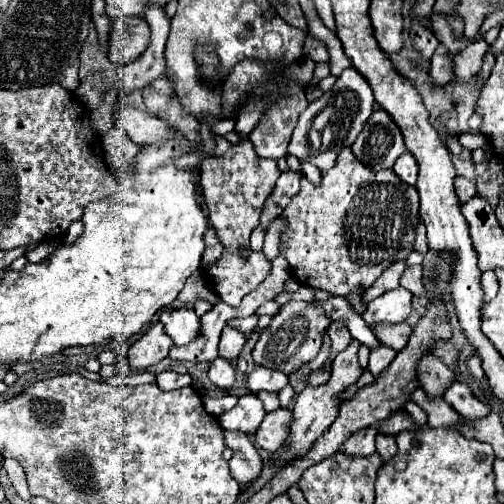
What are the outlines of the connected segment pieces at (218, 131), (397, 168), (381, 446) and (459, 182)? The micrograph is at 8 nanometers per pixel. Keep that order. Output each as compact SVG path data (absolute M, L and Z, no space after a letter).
M207 117L205 121L207 121L207 123L211 125L213 132L216 135L222 135L222 136L229 132L234 131L236 124L235 120L227 119L227 120L215 121L215 119L211 119L211 117Z
M405 151L405 153L395 161L393 171L399 173L401 181L405 181L405 183L409 183L409 185L415 185L415 181L417 181L417 173L419 173L419 167L415 165L415 157L411 157L411 153Z
M377 435L377 453L381 455L383 461L389 461L397 453L395 437L393 435Z
M457 177L455 179L455 193L457 193L457 199L461 203L465 203L467 199L471 199L475 195L475 191L477 191L477 187L469 179L465 179L465 177Z

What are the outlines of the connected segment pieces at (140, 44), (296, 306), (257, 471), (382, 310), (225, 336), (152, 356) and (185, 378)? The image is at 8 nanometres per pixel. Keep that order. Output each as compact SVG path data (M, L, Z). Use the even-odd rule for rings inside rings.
M119 17L109 35L109 59L117 65L135 61L149 43L149 25L143 17Z
M289 301L281 307L281 311L273 317L269 327L263 329L259 335L259 341L253 349L253 361L257 365L283 371L285 375L291 375L297 371L303 363L309 363L313 357L317 357L321 349L323 331L329 327L329 321L325 319L323 311L313 307L313 303L305 301Z
M223 431L223 437L225 437L225 445L233 451L233 457L229 461L231 475L239 483L255 481L261 475L263 461L253 441L245 433L231 433L231 431Z
M397 287L393 291L385 291L381 297L373 299L369 307L363 313L363 319L367 321L367 327L379 321L389 323L401 323L407 319L407 315L413 311L413 295L407 293L407 289Z
M227 325L221 333L221 341L219 341L219 357L223 359L237 359L241 347L245 345L245 333Z
M153 323L129 349L129 361L133 367L147 369L149 365L159 363L167 357L169 349L173 347L171 337L165 333L163 323Z
M163 371L157 375L157 385L163 387L165 391L171 391L171 389L179 389L183 385L189 385L191 383L191 377L185 373L185 375L179 375L179 373L173 373L173 371Z

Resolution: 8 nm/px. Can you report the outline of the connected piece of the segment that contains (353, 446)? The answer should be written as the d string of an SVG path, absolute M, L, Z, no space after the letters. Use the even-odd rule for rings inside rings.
M365 427L357 433L354 433L348 440L341 451L349 453L349 455L359 455L359 457L367 457L371 453L375 453L375 438L377 430L375 427Z

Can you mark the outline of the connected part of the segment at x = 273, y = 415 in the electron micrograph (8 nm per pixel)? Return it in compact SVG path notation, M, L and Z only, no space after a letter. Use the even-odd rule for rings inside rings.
M275 409L275 411L267 413L263 423L255 431L255 445L259 449L267 449L271 453L281 449L281 445L283 445L283 441L287 437L289 419L291 419L289 409Z

